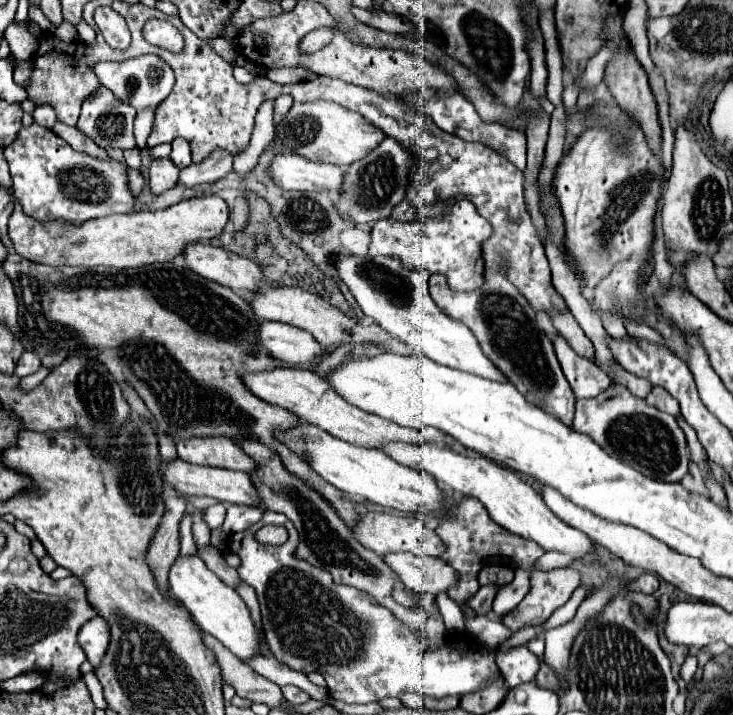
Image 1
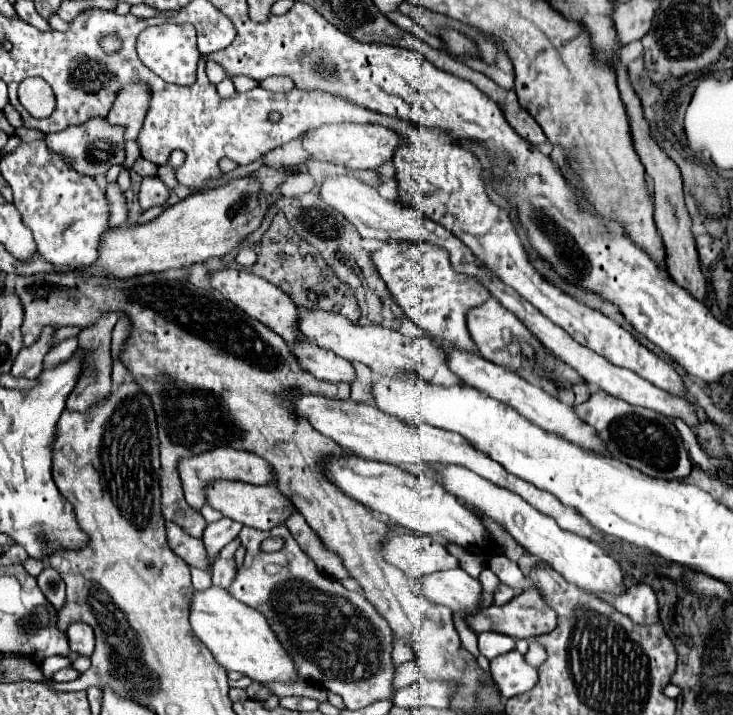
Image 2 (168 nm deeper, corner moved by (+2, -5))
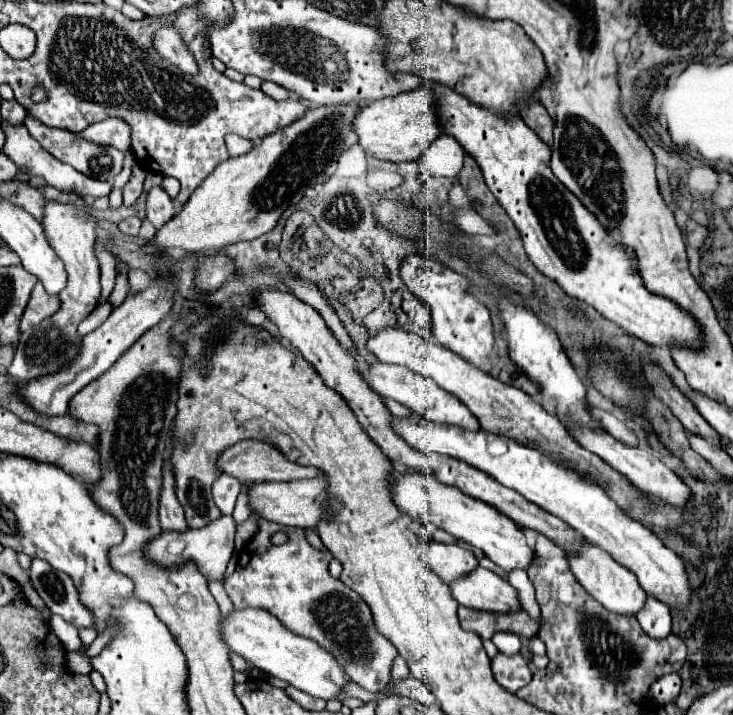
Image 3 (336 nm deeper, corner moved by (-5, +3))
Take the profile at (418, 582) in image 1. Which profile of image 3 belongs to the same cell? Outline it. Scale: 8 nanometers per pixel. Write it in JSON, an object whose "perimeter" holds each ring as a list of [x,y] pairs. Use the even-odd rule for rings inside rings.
{"perimeter":[[[477,567],[475,573],[465,575],[449,585],[453,599],[471,609],[489,613],[517,613],[521,611],[521,601],[517,589],[503,577],[489,569]]]}

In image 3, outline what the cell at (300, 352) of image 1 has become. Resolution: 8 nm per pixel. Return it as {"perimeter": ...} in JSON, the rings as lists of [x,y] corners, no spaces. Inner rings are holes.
{"perimeter":[[[375,363],[365,367],[363,373],[365,381],[381,395],[381,397],[389,397],[399,401],[401,405],[409,407],[413,413],[427,417],[429,421],[439,421],[439,423],[447,423],[447,425],[463,425],[463,429],[481,429],[477,417],[467,409],[467,405],[463,405],[455,395],[439,389],[439,385],[435,385],[435,381],[425,379],[417,373],[411,373],[409,369],[401,367],[401,365],[387,365],[387,363]]]}

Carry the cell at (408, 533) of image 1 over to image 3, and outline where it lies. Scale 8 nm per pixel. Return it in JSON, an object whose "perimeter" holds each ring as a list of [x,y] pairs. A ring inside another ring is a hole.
{"perimeter":[[[435,541],[429,543],[425,561],[445,583],[453,583],[477,567],[477,557],[469,549],[463,549],[459,545],[435,543]]]}

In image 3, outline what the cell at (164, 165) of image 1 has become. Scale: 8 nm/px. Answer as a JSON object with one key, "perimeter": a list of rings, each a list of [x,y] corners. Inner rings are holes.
{"perimeter":[[[153,187],[147,195],[147,219],[153,223],[155,231],[159,231],[173,217],[175,217],[175,207],[171,197],[161,187]]]}

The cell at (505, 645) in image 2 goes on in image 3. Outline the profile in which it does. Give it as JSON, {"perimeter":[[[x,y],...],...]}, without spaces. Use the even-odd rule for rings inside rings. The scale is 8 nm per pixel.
{"perimeter":[[[495,633],[493,643],[503,655],[517,655],[521,649],[521,639],[515,633]]]}

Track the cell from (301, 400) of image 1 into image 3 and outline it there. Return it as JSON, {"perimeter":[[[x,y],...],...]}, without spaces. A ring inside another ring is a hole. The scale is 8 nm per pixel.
{"perimeter":[[[411,415],[409,419],[393,417],[393,427],[411,447],[425,453],[443,453],[465,461],[485,471],[501,485],[519,491],[527,501],[533,501],[551,515],[563,519],[589,543],[605,549],[615,561],[633,571],[639,585],[649,597],[659,599],[669,609],[685,609],[689,605],[693,591],[683,559],[677,553],[671,553],[671,549],[667,549],[661,539],[645,525],[631,521],[631,517],[627,517],[599,485],[587,485],[585,481],[579,481],[577,473],[571,473],[571,469],[563,469],[563,465],[551,463],[547,457],[543,457],[543,453],[523,447],[509,437],[487,433],[483,429],[467,431],[457,425],[431,423],[419,415]]]}

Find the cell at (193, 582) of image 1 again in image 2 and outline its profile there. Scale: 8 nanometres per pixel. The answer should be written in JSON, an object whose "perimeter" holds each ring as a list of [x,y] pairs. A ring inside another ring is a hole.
{"perimeter":[[[222,587],[194,591],[190,601],[190,623],[196,637],[212,651],[214,659],[228,671],[240,671],[254,681],[296,681],[296,669],[262,613],[236,601]]]}

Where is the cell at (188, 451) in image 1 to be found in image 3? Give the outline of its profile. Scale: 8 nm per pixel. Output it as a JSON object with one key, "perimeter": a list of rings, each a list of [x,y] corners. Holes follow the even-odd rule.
{"perimeter":[[[239,441],[233,447],[229,447],[221,457],[219,457],[219,469],[223,473],[233,475],[241,483],[253,481],[253,483],[265,483],[265,481],[295,481],[295,479],[311,479],[311,477],[323,477],[323,471],[315,467],[303,467],[297,463],[291,463],[277,447],[273,447],[267,441]]]}

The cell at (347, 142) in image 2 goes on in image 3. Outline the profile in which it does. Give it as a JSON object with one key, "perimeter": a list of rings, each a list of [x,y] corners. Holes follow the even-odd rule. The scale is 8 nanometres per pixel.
{"perimeter":[[[419,87],[395,97],[379,99],[375,105],[363,107],[353,123],[359,143],[367,155],[385,161],[413,161],[443,133],[435,113],[435,93],[429,87]]]}

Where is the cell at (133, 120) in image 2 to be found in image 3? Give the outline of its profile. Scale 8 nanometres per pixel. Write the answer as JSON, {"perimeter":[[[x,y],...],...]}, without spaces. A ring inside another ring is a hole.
{"perimeter":[[[105,119],[99,123],[89,125],[81,133],[75,133],[77,137],[83,137],[85,141],[97,143],[97,145],[111,145],[119,151],[131,149],[131,131],[129,125],[121,119]]]}

